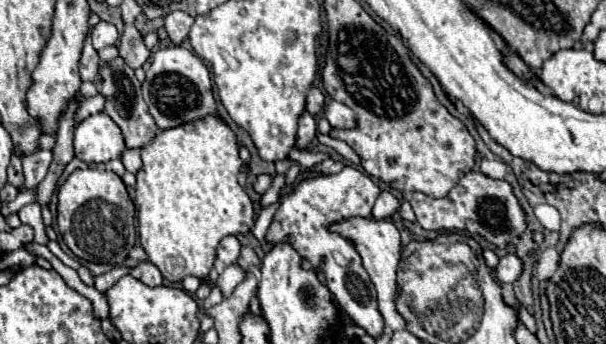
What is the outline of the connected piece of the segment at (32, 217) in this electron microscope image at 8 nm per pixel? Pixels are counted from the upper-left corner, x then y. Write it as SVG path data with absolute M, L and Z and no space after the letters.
M34 202L34 204L26 204L20 212L18 212L22 224L30 224L36 232L36 242L38 244L48 244L48 236L46 236L46 230L44 230L44 224L42 224L42 216L40 216L40 204Z

